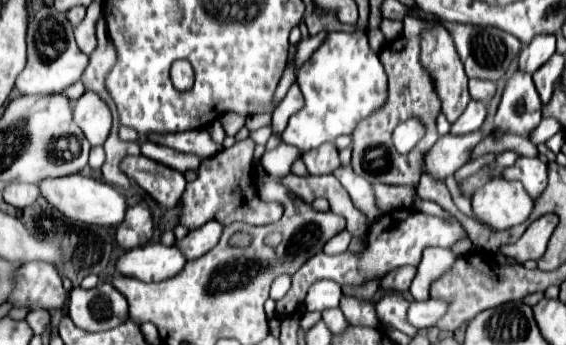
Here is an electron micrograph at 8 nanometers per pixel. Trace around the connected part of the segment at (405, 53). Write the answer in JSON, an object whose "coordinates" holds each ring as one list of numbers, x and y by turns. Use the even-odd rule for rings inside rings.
{"coordinates":[[407,16,403,20,403,24,405,24,405,28,403,28,401,36,397,40,389,42,391,46,385,46,379,52,381,64,389,78,387,100,377,112,373,112,369,118,365,118,357,124,357,128,353,132,351,164,353,164,355,172,359,176,363,176,365,180,369,180,371,184,379,182,379,184,417,188,419,178,423,174,425,154,433,148,433,144,439,138,437,128,435,128,435,118,441,112,441,100,437,96,437,90,435,90,429,70,421,64,421,36,423,36,423,30,433,26,433,20,421,20,415,16],[409,118,417,118,425,126,427,132,411,152,403,155,397,154,391,134,397,124,401,124,403,120,409,120]]}

